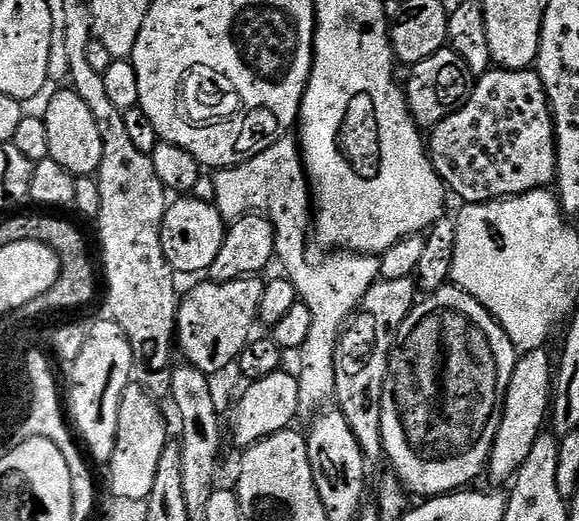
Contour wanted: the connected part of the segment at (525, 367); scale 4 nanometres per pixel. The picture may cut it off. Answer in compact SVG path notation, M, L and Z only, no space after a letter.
M544 349L527 350L521 356L524 358L512 369L512 378L508 381L508 394L505 397L503 394L502 408L494 425L496 438L492 441L492 462L486 465L487 472L489 469L496 477L511 478L542 432L540 424L545 424L546 421L553 374L546 354Z

